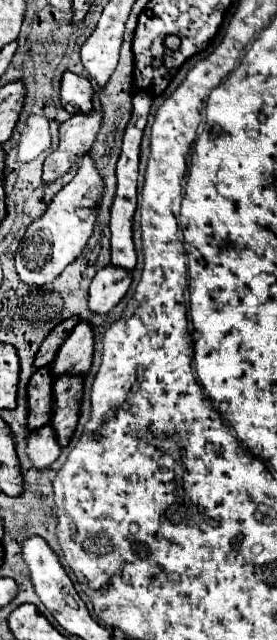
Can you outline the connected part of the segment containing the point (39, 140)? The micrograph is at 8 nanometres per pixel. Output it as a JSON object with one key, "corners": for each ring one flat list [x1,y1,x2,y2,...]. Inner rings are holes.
{"corners":[[29,115,25,121,25,127,21,131,21,139,19,139,19,147,17,147,17,159,21,163,33,161,49,145,51,145,51,135,49,135,47,119,43,115]]}

